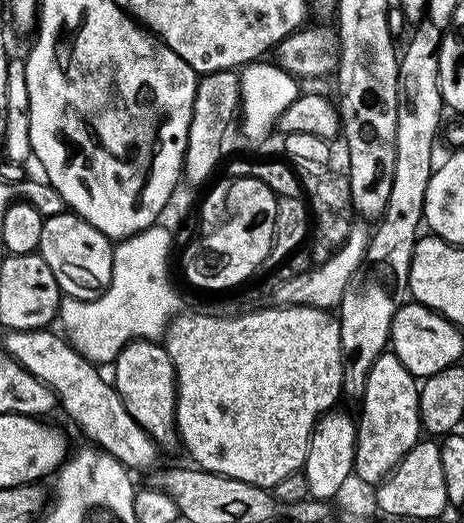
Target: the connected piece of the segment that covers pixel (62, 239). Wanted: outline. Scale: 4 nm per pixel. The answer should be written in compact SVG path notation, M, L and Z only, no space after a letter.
M69 210L43 219L38 255L48 262L63 293L71 300L94 300L108 290L112 278L114 244L96 226L80 219Z

